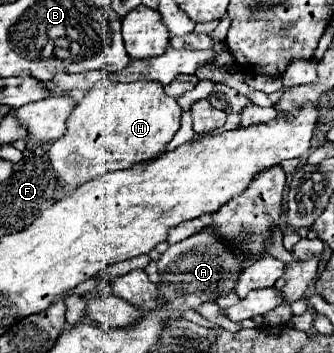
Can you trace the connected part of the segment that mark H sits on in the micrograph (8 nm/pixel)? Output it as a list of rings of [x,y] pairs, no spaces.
[[[99,82],[95,84],[73,108],[67,132],[51,144],[49,158],[59,176],[59,182],[65,184],[69,190],[97,178],[97,174],[131,168],[137,162],[145,162],[159,152],[165,150],[165,144],[175,136],[181,124],[181,108],[175,98],[167,96],[159,82],[131,82],[131,84],[117,84],[117,82]]]

